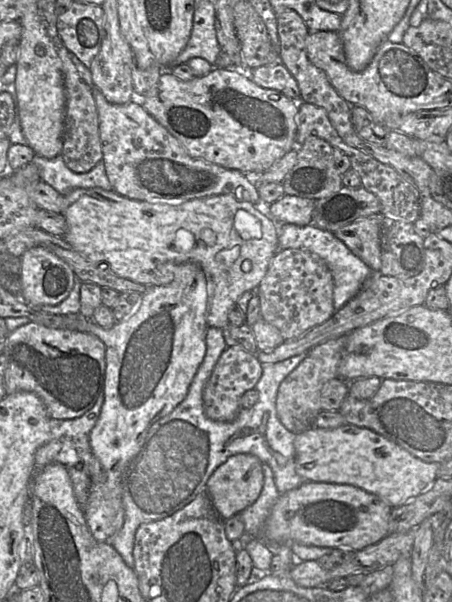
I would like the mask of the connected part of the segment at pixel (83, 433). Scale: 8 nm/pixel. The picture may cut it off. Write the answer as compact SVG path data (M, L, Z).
M102 392L93 407L85 414L74 419L49 420L49 439L40 446L35 453L35 473L51 463L60 463L65 467L77 467L88 474L91 480L102 480L102 468L99 460L93 454L90 446L90 432L97 423L103 403L104 392Z

